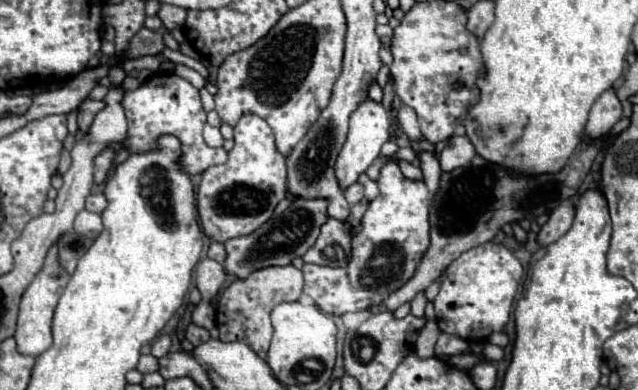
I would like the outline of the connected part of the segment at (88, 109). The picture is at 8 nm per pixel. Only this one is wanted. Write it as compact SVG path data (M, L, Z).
M86 99L86 101L80 105L80 109L78 109L78 127L80 127L80 131L82 131L84 135L90 131L90 125L92 125L96 113L102 111L104 107L106 107L104 99L100 99L100 101Z

